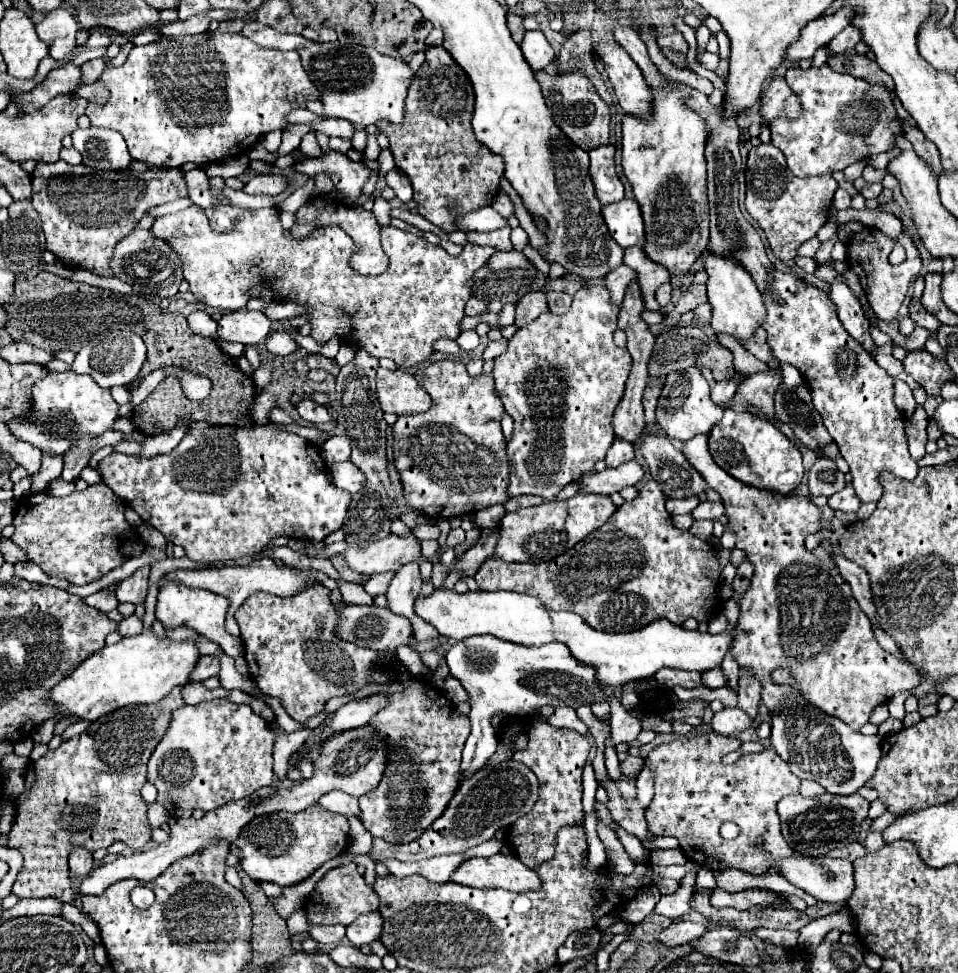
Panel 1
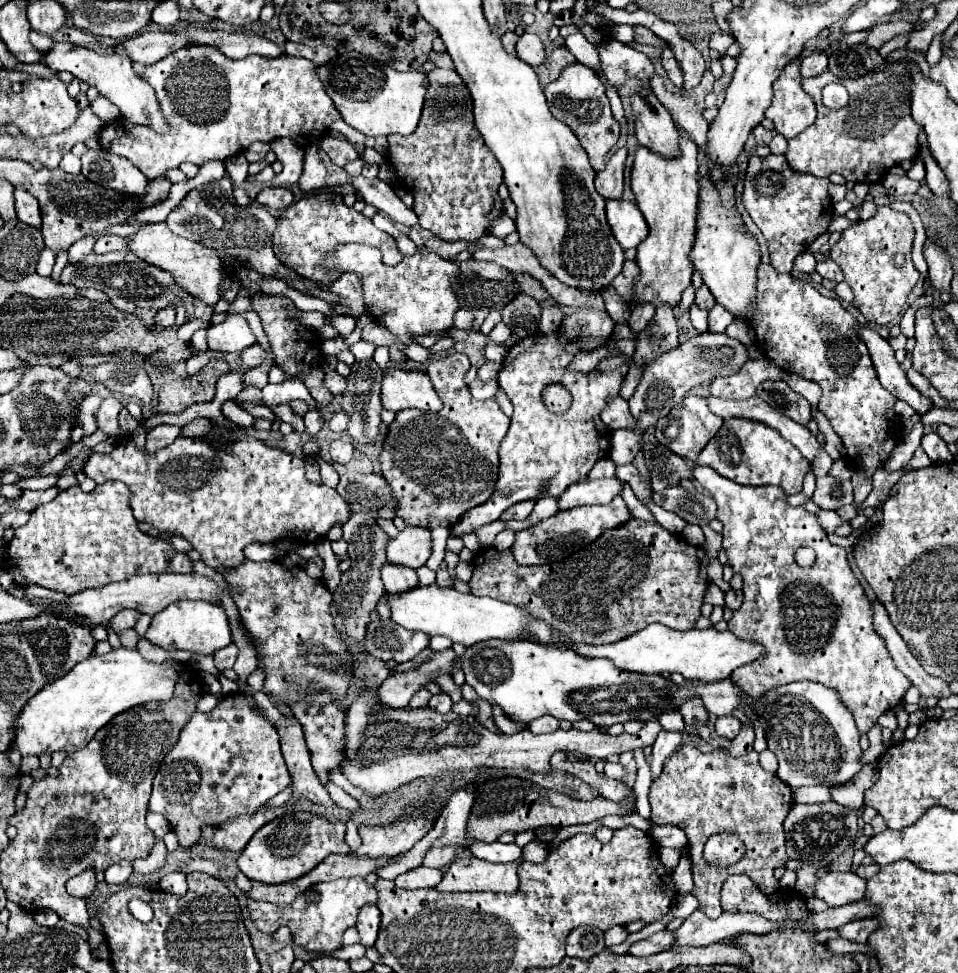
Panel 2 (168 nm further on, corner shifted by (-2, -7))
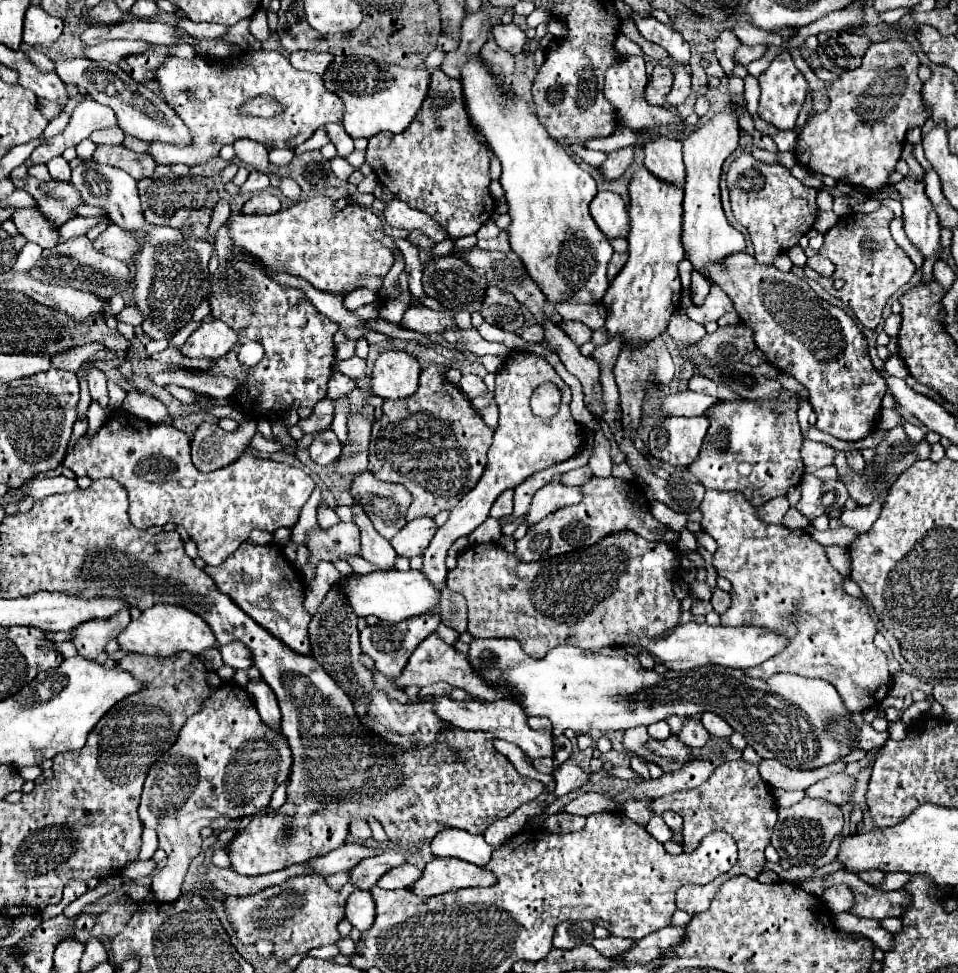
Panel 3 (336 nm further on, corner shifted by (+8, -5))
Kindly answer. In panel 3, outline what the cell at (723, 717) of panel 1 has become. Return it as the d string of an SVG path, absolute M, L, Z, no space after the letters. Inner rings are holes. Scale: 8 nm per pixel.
M702 713L700 721L702 721L702 725L708 729L708 733L714 735L714 737L728 739L728 737L734 733L732 727L730 727L722 717L718 717L718 715L714 715L714 713Z

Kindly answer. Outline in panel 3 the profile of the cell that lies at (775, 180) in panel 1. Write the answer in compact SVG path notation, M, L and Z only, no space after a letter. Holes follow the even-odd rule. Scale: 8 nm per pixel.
M742 153L738 159L732 161L726 183L730 191L732 213L736 221L750 233L756 251L754 257L758 263L772 265L774 259L794 247L816 221L818 191L794 179L784 165L766 165L756 161L750 153Z

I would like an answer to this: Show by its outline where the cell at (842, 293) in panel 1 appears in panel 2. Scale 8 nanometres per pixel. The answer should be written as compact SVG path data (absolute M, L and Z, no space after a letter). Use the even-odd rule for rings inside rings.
M858 325L856 333L868 347L870 359L874 363L874 369L878 373L878 379L882 387L886 387L890 393L894 393L898 399L906 401L910 407L914 407L920 415L932 409L932 401L924 395L920 395L906 379L906 373L900 369L900 363L894 359L894 351L888 345L886 339L882 339L874 329L866 325Z

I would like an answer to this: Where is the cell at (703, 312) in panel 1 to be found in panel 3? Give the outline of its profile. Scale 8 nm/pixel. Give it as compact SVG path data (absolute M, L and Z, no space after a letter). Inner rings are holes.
M712 285L712 291L708 293L704 305L688 305L684 307L684 313L688 319L704 325L708 321L718 321L724 313L732 311L734 309L734 303L730 301L730 297L718 287L718 285Z

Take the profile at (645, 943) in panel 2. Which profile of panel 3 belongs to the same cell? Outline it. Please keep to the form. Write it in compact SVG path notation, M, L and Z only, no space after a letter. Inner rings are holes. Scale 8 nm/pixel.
M606 937L606 939L594 939L590 945L594 949L598 949L598 953L602 953L604 957L618 957L620 953L630 949L634 945L634 941L632 939L620 939L620 937Z

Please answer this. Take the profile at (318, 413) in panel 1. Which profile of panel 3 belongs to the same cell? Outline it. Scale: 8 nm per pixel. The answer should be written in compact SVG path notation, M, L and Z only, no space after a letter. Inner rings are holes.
M328 397L324 398L314 408L314 413L306 419L298 421L298 427L304 433L318 433L326 427L330 427L334 417L334 405Z

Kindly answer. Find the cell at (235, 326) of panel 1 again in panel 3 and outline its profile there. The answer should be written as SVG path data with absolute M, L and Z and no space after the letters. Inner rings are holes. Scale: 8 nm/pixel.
M222 321L202 323L182 345L180 353L194 359L218 359L236 343L236 333Z

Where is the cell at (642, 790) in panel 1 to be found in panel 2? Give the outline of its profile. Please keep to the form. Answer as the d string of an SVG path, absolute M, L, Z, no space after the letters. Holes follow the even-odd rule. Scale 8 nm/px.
M660 731L654 745L652 745L652 761L650 761L650 769L652 769L652 781L660 777L662 767L664 767L664 759L670 757L676 747L680 745L682 737L680 733L670 733L670 731Z

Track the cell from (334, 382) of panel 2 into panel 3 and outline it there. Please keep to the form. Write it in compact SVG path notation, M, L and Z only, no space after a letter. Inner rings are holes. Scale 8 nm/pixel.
M334 371L332 377L330 377L330 381L328 381L328 397L330 397L330 399L338 399L338 397L350 393L350 391L356 389L356 387L358 387L358 385L356 385L354 379L342 375L340 371Z

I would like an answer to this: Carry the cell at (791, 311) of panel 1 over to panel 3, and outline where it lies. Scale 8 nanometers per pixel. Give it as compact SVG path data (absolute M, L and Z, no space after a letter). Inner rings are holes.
M744 251L726 257L726 261L720 261L718 265L710 265L710 279L734 301L740 321L754 329L754 341L758 349L768 355L768 361L778 369L788 371L810 391L808 401L818 415L816 429L844 441L858 441L874 429L882 409L880 401L888 389L870 361L866 337L846 311L820 299L802 277L782 273L774 265L762 265Z

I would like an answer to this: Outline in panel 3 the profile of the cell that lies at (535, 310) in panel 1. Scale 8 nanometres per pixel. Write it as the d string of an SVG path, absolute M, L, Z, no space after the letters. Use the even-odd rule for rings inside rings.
M488 285L482 303L484 305L480 309L480 315L486 323L496 325L504 331L518 331L524 325L521 305L512 293Z

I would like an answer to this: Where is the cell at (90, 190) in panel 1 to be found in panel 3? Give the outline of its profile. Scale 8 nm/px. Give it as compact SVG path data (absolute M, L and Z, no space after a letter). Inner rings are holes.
M28 177L24 181L14 181L14 185L16 189L28 191L38 201L40 213L56 227L62 227L68 219L72 219L76 215L74 209L82 205L82 197L72 183L42 183L34 177Z

